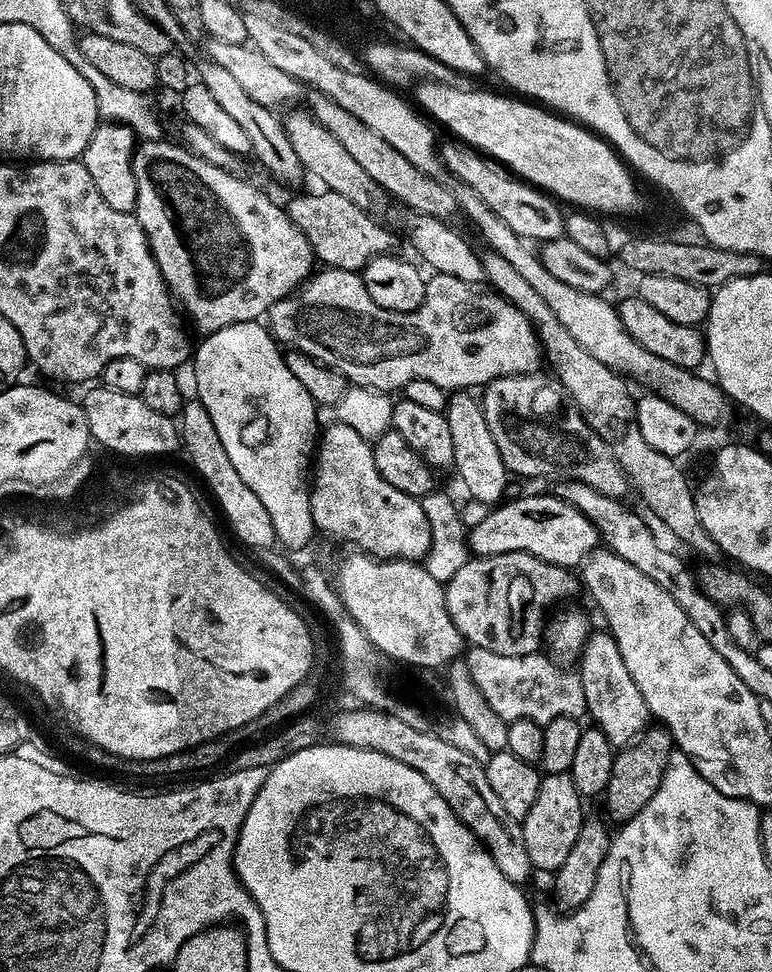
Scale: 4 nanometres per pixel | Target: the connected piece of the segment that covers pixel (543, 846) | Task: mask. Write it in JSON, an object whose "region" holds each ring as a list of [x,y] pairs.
{"region":[[[569,773],[541,775],[534,806],[530,806],[530,814],[526,814],[522,822],[522,838],[526,842],[526,854],[530,854],[533,869],[540,871],[541,868],[552,874],[558,866],[562,866],[562,862],[566,862],[578,839],[578,830],[582,830],[586,819],[583,803],[585,801]]]}

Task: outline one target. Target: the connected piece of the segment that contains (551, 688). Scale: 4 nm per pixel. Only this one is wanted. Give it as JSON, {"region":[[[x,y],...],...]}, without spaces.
{"region":[[[469,647],[464,661],[478,690],[506,723],[530,718],[532,722],[546,725],[558,717],[585,717],[588,708],[579,673],[562,668],[553,657],[550,659],[545,654],[500,655],[481,647]]]}

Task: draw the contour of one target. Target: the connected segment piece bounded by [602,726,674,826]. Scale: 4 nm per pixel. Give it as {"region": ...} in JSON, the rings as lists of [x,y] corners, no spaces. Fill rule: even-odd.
{"region":[[[649,726],[634,743],[629,744],[627,748],[619,749],[613,755],[610,782],[602,793],[605,812],[603,815],[613,825],[615,825],[614,823],[616,826],[624,825],[630,818],[634,818],[634,814],[638,814],[638,810],[642,810],[642,806],[646,806],[646,802],[650,802],[650,798],[654,798],[654,794],[666,774],[666,766],[670,762],[673,751],[672,735],[667,728]]]}

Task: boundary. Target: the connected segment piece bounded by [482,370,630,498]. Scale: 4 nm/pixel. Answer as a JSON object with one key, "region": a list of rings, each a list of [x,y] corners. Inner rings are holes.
{"region":[[[543,371],[527,372],[517,376],[503,376],[483,385],[482,407],[486,426],[490,426],[490,434],[494,434],[494,443],[498,445],[498,454],[502,454],[502,462],[513,477],[516,476],[553,476],[553,481],[577,480],[586,486],[594,486],[594,490],[602,490],[602,494],[610,494],[617,498],[627,497],[630,492],[628,476],[618,466],[618,458],[610,450],[610,446],[597,432],[588,425],[586,418],[576,409],[555,375],[543,376]]]}

